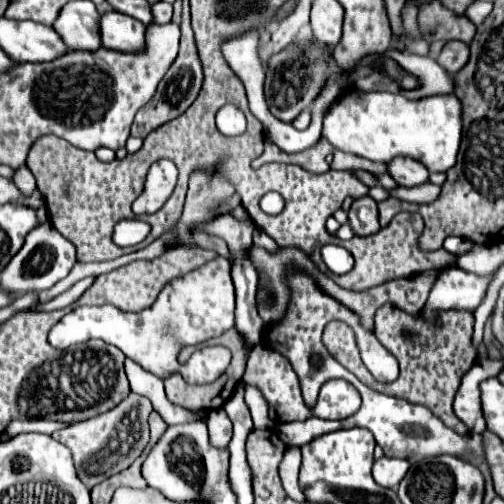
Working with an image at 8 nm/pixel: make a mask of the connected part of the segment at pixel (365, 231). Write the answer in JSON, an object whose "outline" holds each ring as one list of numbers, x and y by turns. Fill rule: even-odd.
{"outline":[[358,197,350,211,348,211,348,217,350,217,350,227,354,231,354,235,360,235,360,237,368,237,376,231,380,231,380,225,378,225,378,207,376,207,376,201,370,199,370,197]]}

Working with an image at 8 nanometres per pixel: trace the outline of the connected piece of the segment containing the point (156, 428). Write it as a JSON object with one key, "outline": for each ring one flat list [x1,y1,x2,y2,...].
{"outline":[[152,413,150,415,150,443,148,445,154,445,160,439,160,435,164,433,166,427,168,425,162,421,162,417,158,413]]}

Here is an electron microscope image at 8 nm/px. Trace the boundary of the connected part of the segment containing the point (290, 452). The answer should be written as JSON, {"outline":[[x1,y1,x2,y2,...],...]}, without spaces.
{"outline":[[288,447,284,453,284,459,280,463,280,481,286,491,286,495,294,501,304,501,304,493,298,485,298,469,300,469,300,449]]}

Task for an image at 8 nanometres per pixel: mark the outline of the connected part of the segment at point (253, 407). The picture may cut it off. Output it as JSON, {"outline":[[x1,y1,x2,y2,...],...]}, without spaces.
{"outline":[[246,387,244,401,250,409,255,429,272,429,275,426,275,423,268,419,268,403,264,401,262,393,256,387]]}

